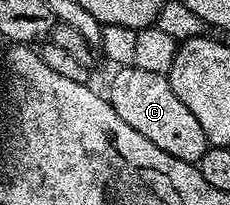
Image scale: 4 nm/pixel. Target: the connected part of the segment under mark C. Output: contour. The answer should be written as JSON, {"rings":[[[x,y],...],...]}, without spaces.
{"rings":[[[135,65],[123,66],[109,82],[107,97],[111,108],[119,112],[119,120],[131,124],[139,136],[147,136],[155,148],[163,148],[167,156],[175,156],[184,162],[194,164],[201,161],[203,152],[210,148],[207,136],[203,136],[203,128],[199,128],[199,120],[191,116],[187,104],[175,96],[168,77],[155,72],[144,71]]]}

